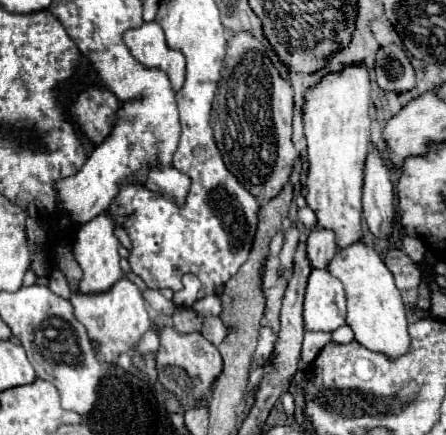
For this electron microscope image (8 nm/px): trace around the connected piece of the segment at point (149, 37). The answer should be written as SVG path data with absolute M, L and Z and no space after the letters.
M151 21L143 23L137 29L123 33L125 45L131 55L145 67L159 67L169 75L173 91L179 91L185 81L185 57L179 51L173 51L165 43L163 29Z

